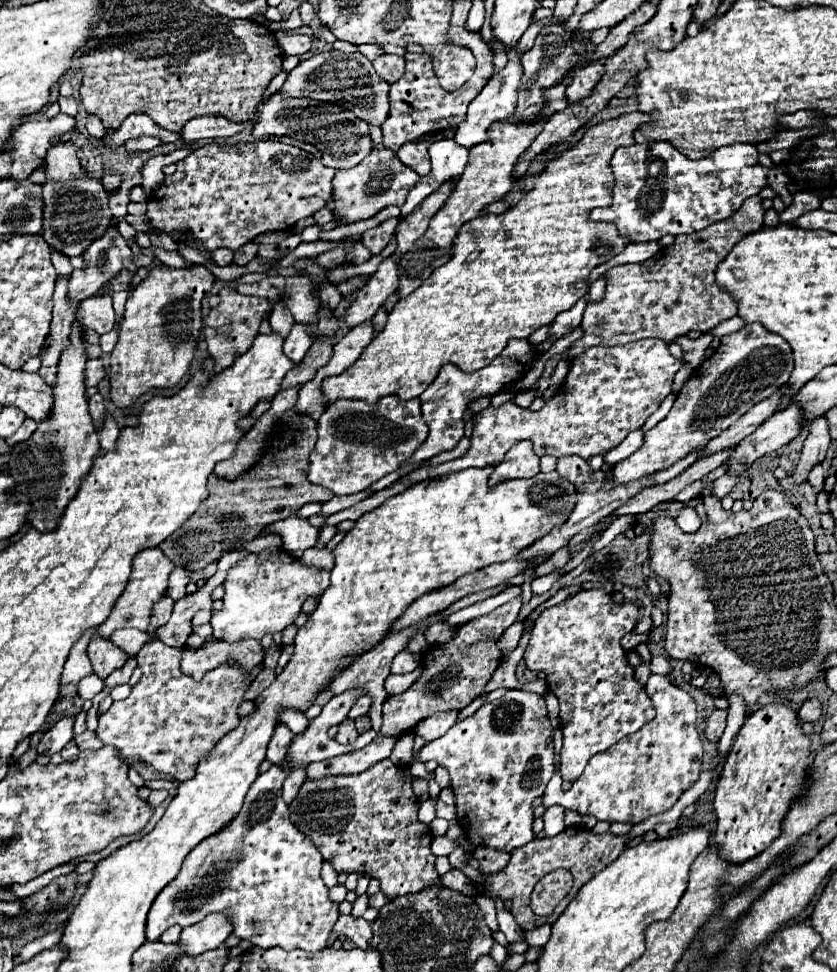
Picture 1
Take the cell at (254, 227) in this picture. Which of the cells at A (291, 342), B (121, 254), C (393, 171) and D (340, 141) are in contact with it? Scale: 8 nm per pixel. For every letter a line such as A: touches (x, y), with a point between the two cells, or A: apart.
A: apart
B: apart
C: touches (332, 187)
D: touches (327, 166)

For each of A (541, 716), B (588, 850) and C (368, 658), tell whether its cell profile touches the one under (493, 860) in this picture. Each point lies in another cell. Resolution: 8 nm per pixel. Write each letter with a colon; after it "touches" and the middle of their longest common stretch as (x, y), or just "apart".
A: touches (493, 848)
B: touches (500, 870)
C: apart

